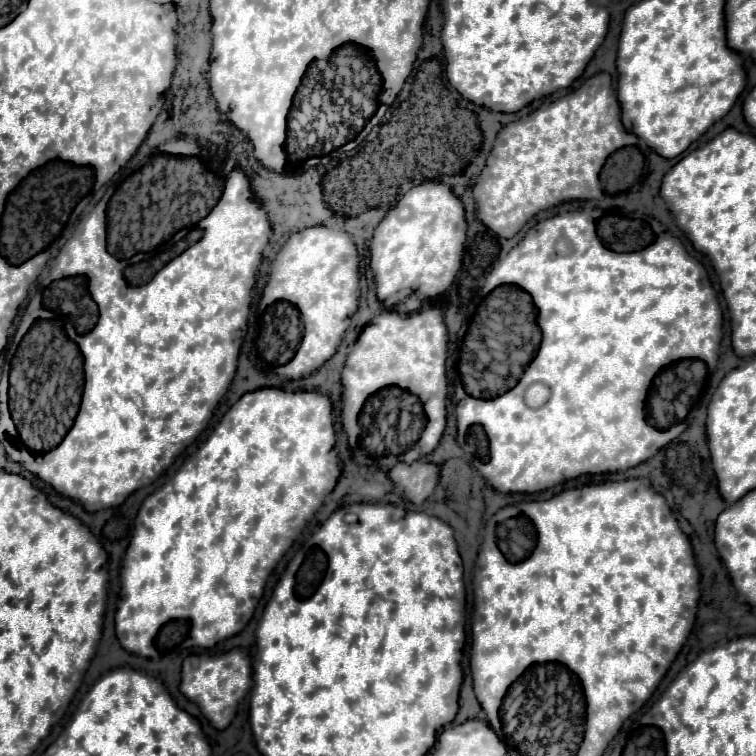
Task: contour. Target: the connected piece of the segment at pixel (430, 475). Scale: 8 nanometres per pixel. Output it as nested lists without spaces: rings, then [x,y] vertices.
[[[417,460],[413,464],[395,464],[389,470],[389,478],[413,504],[423,504],[423,500],[431,496],[437,486],[439,466],[427,460]]]

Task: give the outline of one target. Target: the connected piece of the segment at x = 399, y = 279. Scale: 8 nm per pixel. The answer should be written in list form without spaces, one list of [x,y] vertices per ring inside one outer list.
[[[443,182],[413,186],[375,228],[371,270],[375,272],[377,298],[387,308],[409,314],[419,310],[427,300],[443,294],[461,268],[465,234],[465,206],[451,186]]]

